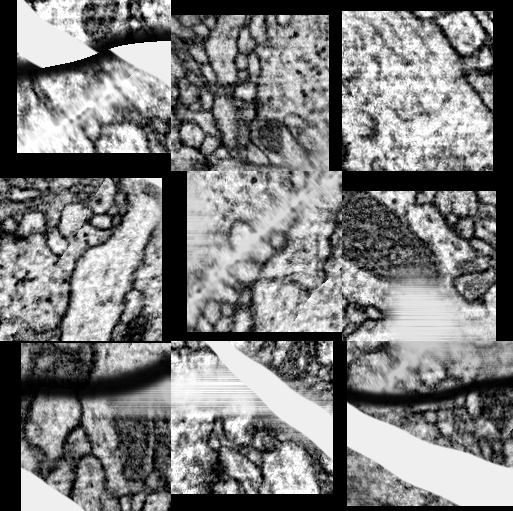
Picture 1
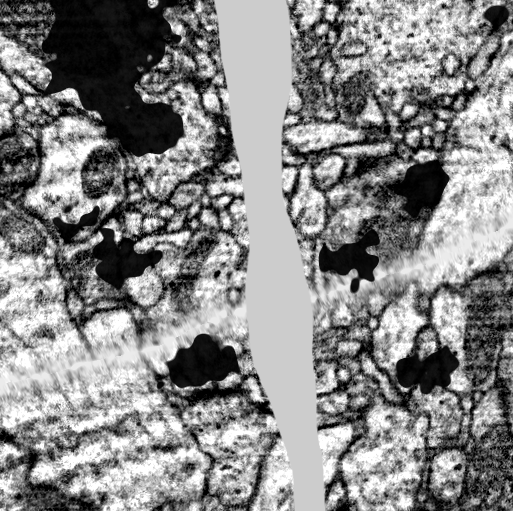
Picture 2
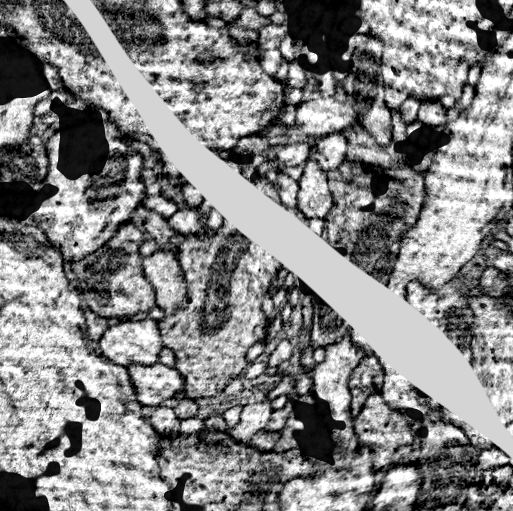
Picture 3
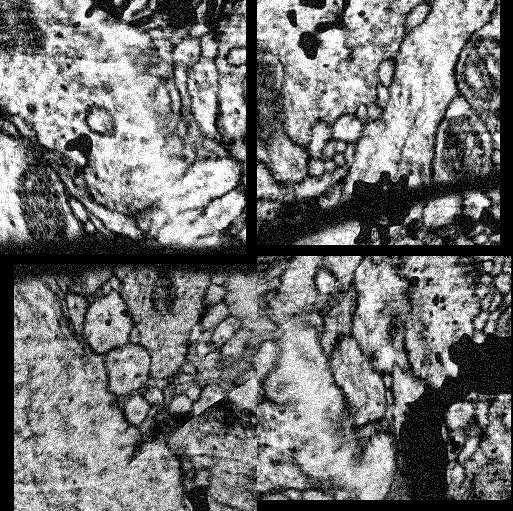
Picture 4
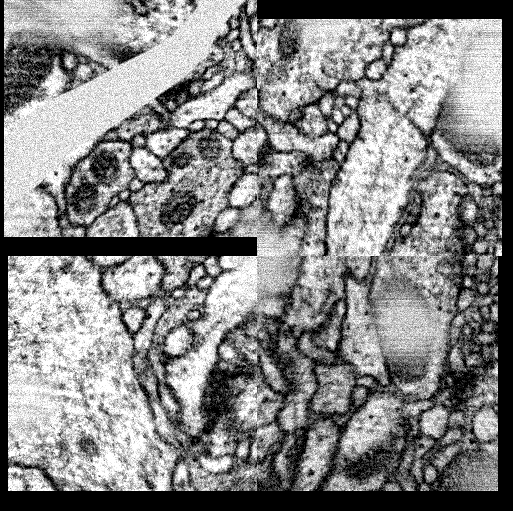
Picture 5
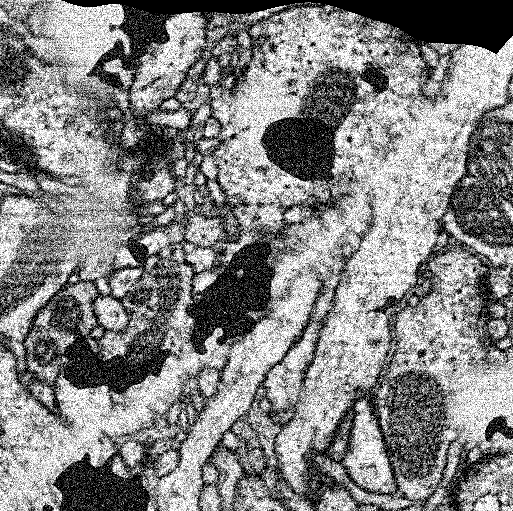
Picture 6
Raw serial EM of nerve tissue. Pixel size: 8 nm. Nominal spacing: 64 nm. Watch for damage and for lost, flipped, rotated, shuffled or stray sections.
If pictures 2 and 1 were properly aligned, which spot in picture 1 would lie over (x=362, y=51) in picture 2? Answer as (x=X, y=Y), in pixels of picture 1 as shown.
(x=280, y=89)

